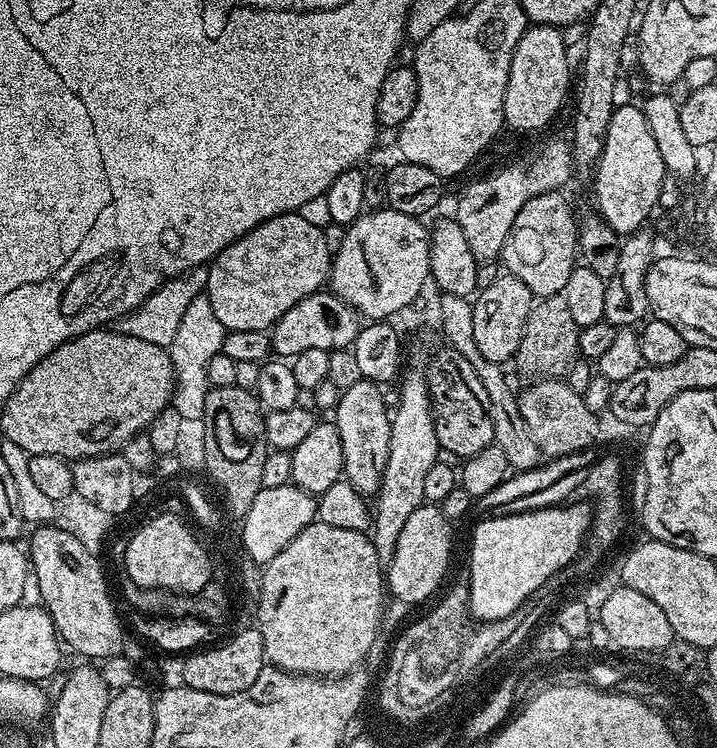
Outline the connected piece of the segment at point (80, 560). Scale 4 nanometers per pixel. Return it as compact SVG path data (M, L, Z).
M40 526L32 536L30 548L30 572L34 577L34 588L40 591L39 603L50 614L56 627L56 635L65 645L68 644L80 656L89 656L89 661L103 662L112 656L123 653L126 633L120 625L120 616L116 613L116 604L108 593L108 580L104 577L104 568L100 556L90 554L78 538L66 530L53 526Z

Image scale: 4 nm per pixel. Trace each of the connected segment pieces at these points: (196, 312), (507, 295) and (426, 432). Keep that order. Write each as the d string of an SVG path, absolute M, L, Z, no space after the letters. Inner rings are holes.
M201 294L190 302L182 318L182 326L178 326L178 334L174 334L174 342L170 349L172 369L176 375L176 387L170 401L184 422L199 421L204 415L206 398L210 389L208 366L211 360L221 353L226 330L218 318L214 318L214 306L210 306L207 295Z
M500 274L490 286L478 292L472 300L474 346L478 346L478 354L482 354L486 362L504 366L515 357L533 303L534 297L526 283L509 274Z
M410 372L405 376L398 408L391 413L391 422L389 453L381 474L380 487L374 495L374 515L370 529L372 545L384 566L392 561L394 546L398 542L398 534L402 534L402 526L406 526L410 514L414 514L414 510L425 503L422 489L426 473L442 456L438 434L434 430L434 413L427 379L422 372Z

